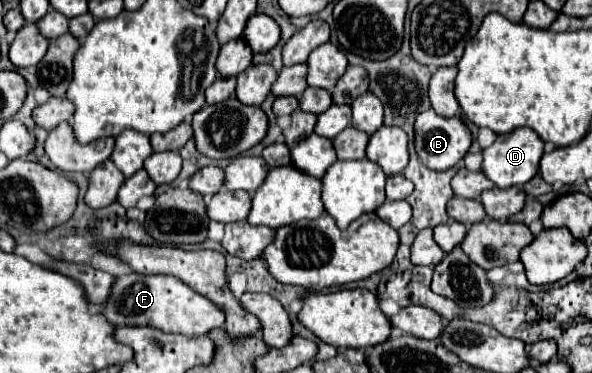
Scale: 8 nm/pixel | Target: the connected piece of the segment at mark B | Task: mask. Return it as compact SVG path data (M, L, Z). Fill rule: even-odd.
M433 109L419 113L415 121L415 149L423 165L435 171L447 171L455 167L471 147L471 131L459 117L441 117Z

